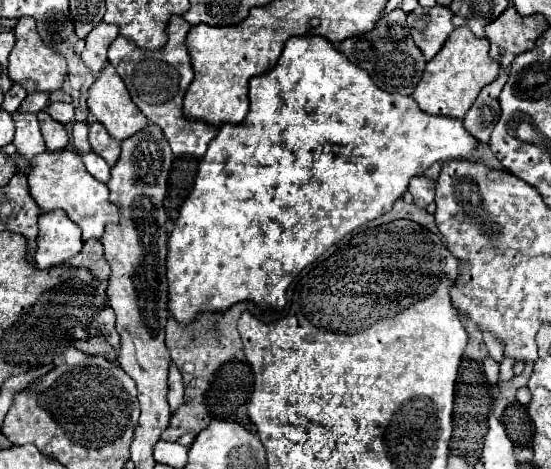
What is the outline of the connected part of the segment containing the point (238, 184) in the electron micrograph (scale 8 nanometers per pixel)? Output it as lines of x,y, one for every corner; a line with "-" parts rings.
317,35
291,37
284,45
284,51
278,59
278,65
260,77
250,79
250,111
246,119
236,127
220,127
218,135
210,141
204,157
200,159
200,169
194,181
194,189
180,207
176,227
168,237
168,293
170,303
168,311
180,323
190,323
200,309
228,309
238,301
254,301
260,307
282,309
286,305
286,289
294,277
318,257
322,257
334,243
338,243
346,233
358,229
360,225
386,215
396,199
408,191
408,181
416,175
422,175
434,163
452,161
452,159
472,159
482,145
476,137
468,133
460,119
430,115
418,109
412,97
392,95
374,85
370,75
364,69
358,69
348,61
332,43

